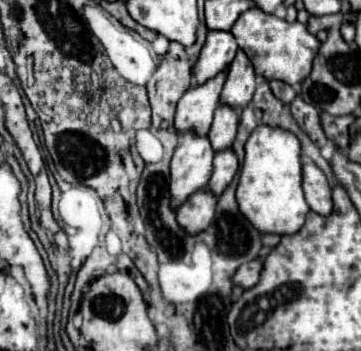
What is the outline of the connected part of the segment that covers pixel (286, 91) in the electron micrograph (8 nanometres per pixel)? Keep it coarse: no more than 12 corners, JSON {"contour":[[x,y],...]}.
{"contour":[[269,80],[273,94],[283,102],[297,96],[289,84]]}

